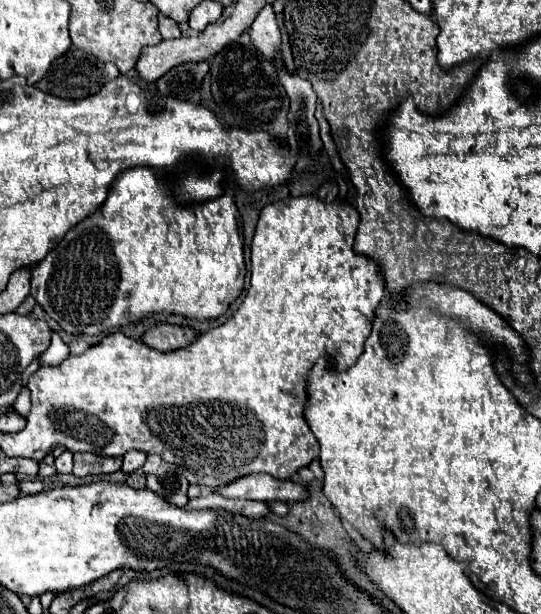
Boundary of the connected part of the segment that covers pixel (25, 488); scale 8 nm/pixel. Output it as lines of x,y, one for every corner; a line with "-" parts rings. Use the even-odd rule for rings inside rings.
21,478
21,492
23,492
23,494
37,494
37,492
45,490
45,486
47,486
45,480
37,480
37,478
33,478
33,480

